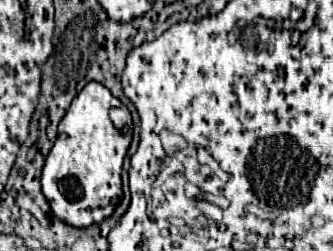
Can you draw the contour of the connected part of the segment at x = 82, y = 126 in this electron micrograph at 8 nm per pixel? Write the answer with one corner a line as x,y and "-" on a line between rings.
88,82
72,100
46,158
42,192
52,212
70,226
88,228
108,218
122,200
122,162
132,142
128,108
100,82

